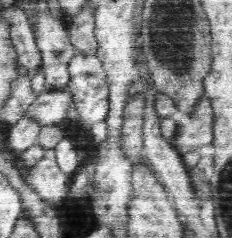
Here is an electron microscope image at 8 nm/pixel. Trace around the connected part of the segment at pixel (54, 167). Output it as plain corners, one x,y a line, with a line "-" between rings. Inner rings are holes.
45,150
44,157
28,171
22,171
24,181
36,195
55,207
67,199
70,179
60,170
53,150

